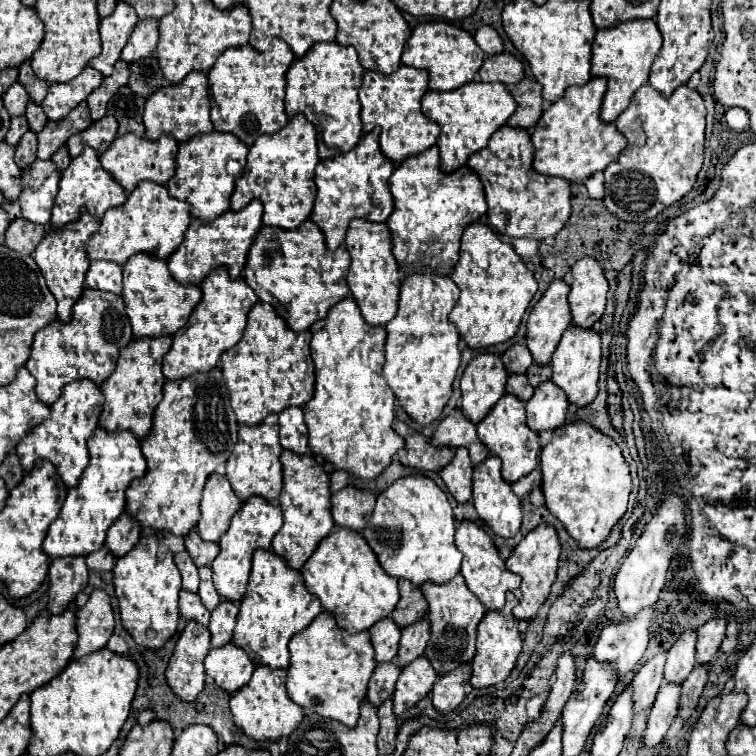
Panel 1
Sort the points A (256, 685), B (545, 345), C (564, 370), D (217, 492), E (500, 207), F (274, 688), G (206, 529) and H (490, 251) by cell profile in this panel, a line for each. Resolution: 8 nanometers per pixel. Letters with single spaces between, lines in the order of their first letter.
A F
B
C
D G
E
H

